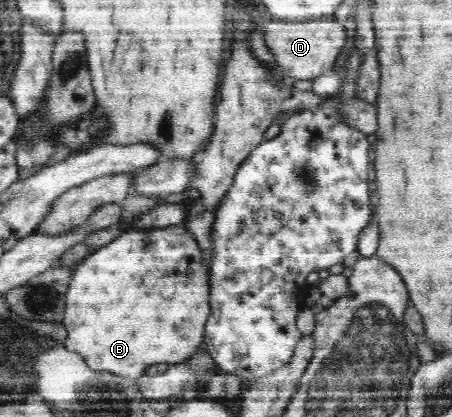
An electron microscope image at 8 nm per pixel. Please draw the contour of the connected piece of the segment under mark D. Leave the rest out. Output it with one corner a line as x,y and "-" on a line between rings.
268,19
262,24
263,36
273,59
284,76
292,81
314,80
332,71
342,49
346,47
346,27
342,21
312,19
288,23
284,20

